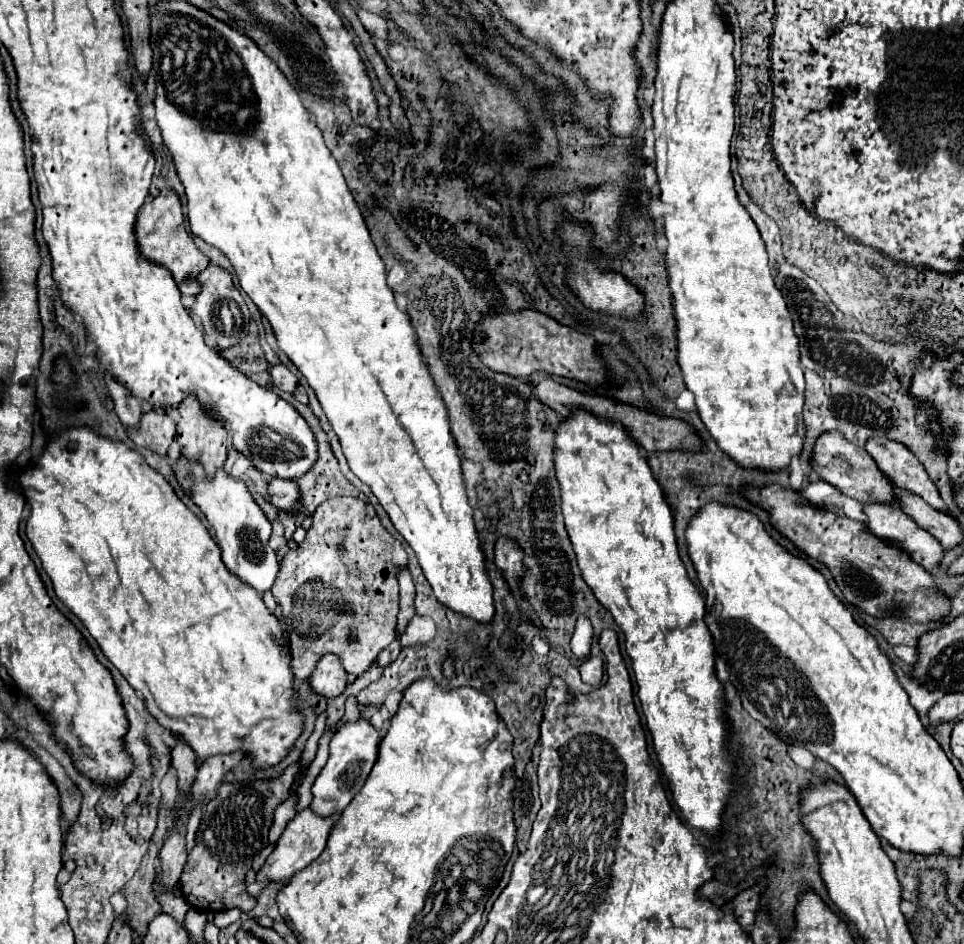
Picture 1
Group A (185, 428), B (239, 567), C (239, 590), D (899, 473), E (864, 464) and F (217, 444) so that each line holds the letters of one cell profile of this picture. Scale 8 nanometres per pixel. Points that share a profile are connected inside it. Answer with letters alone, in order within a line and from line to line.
A F
B
C
D
E

